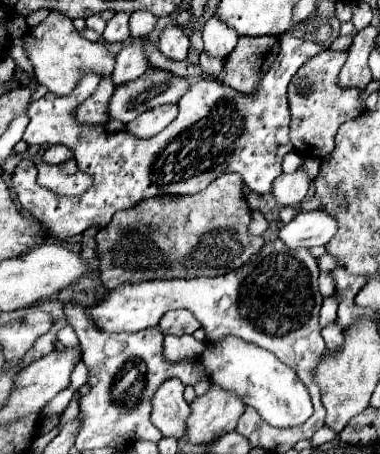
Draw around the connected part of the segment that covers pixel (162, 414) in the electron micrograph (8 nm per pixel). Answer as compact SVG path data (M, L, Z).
M171 378L161 384L153 396L151 422L161 430L163 436L183 438L187 428L189 404L183 400L183 384Z

